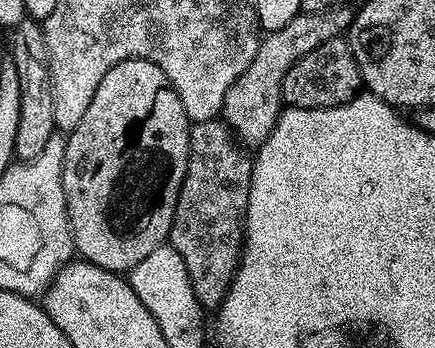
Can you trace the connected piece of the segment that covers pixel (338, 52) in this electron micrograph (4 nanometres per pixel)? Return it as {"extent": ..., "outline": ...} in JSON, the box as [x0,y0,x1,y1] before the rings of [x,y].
{"extent":[282,37,363,108],"outline":[[[345,37],[325,40],[318,48],[296,60],[282,82],[282,100],[287,107],[332,108],[355,98],[363,89],[362,73]]]}

